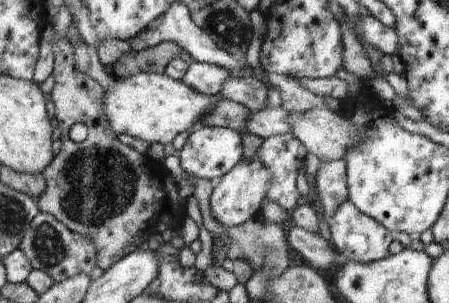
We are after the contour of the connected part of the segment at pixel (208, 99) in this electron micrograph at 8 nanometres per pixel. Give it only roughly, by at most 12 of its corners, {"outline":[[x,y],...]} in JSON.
{"outline":[[135,73],[106,93],[116,133],[172,143],[221,95]]}

